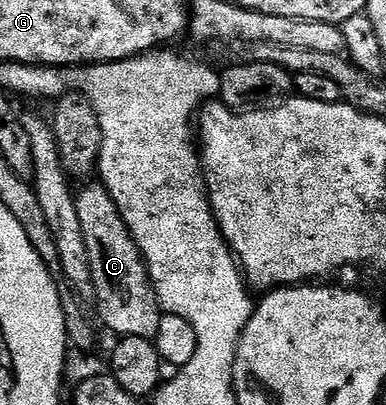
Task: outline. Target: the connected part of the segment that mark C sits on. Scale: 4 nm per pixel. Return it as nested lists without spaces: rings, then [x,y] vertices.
[[[100,182],[86,184],[82,189],[77,189],[74,197],[76,214],[80,217],[80,230],[84,230],[84,246],[88,250],[90,263],[90,283],[93,295],[98,295],[98,316],[106,323],[110,332],[115,332],[115,337],[139,336],[145,340],[153,340],[156,330],[160,330],[160,318],[163,316],[162,307],[158,305],[158,296],[150,282],[150,275],[146,269],[146,261],[142,258],[142,251],[130,236],[126,223],[120,218],[116,204]]]

